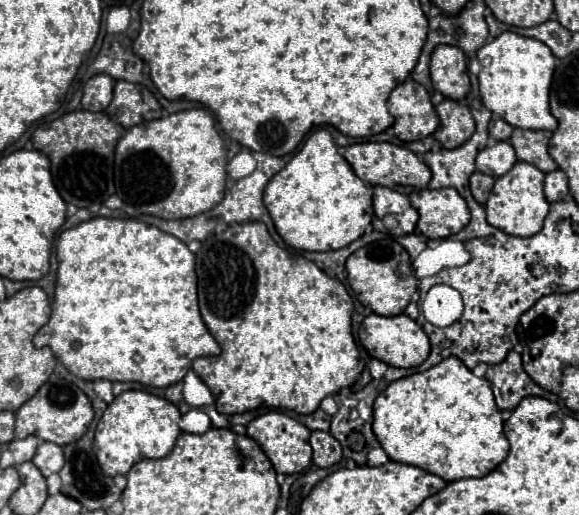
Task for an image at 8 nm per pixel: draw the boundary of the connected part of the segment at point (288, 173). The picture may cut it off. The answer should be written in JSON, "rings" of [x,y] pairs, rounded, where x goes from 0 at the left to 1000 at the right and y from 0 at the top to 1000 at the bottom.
{"rings":[[[554,249],[541,256],[499,318],[465,350],[454,373],[454,396],[496,478],[561,489],[592,482],[630,450],[644,423],[641,377],[644,361],[613,342],[599,311],[585,299],[572,260]]]}

